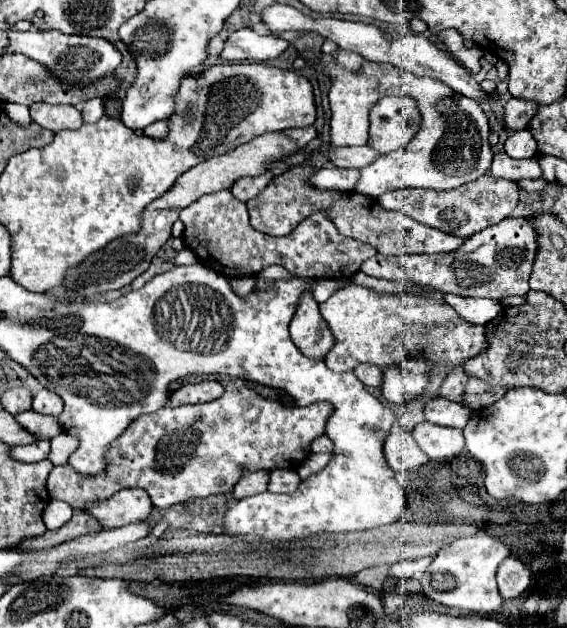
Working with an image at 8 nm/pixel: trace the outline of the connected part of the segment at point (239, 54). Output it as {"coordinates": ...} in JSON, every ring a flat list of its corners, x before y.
{"coordinates":[[239,29,229,35,221,51,225,61,255,61,263,63,281,55,289,43,275,35,257,35,253,29]]}

